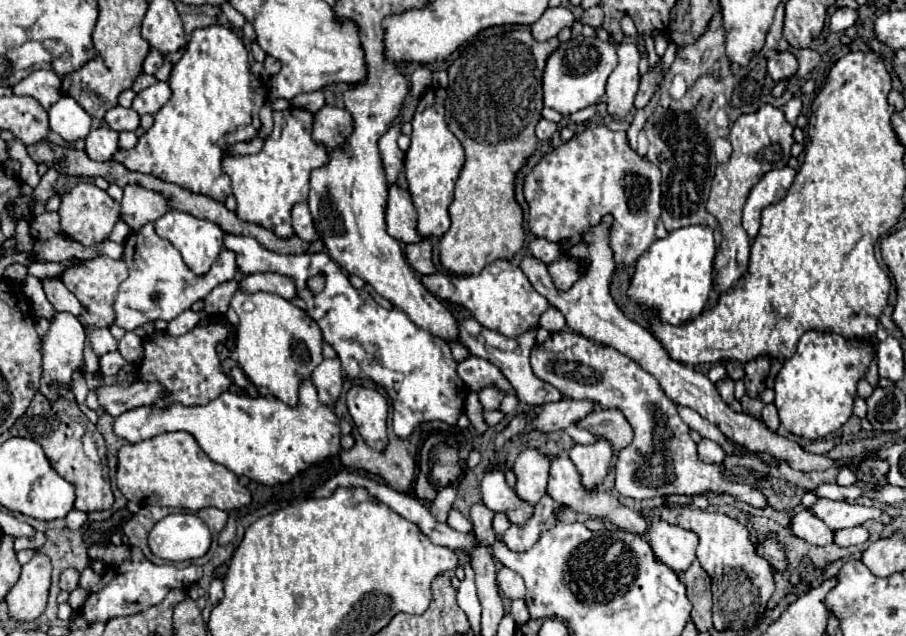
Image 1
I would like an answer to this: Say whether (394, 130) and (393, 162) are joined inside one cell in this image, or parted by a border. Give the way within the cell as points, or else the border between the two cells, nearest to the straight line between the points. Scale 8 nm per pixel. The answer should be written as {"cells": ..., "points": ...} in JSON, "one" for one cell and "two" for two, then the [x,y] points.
{"cells":"one","points":[[392,159]]}

